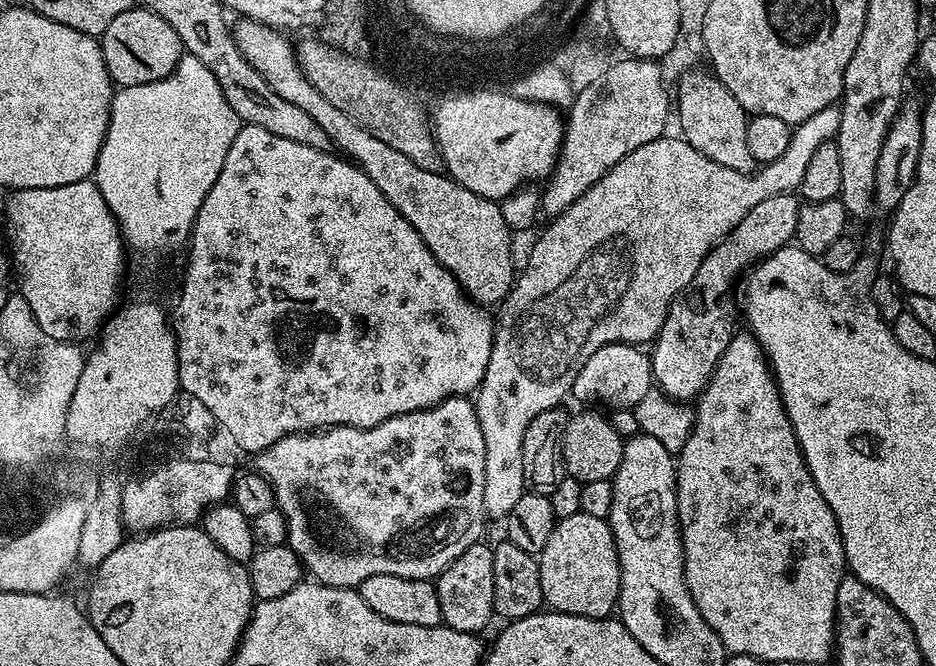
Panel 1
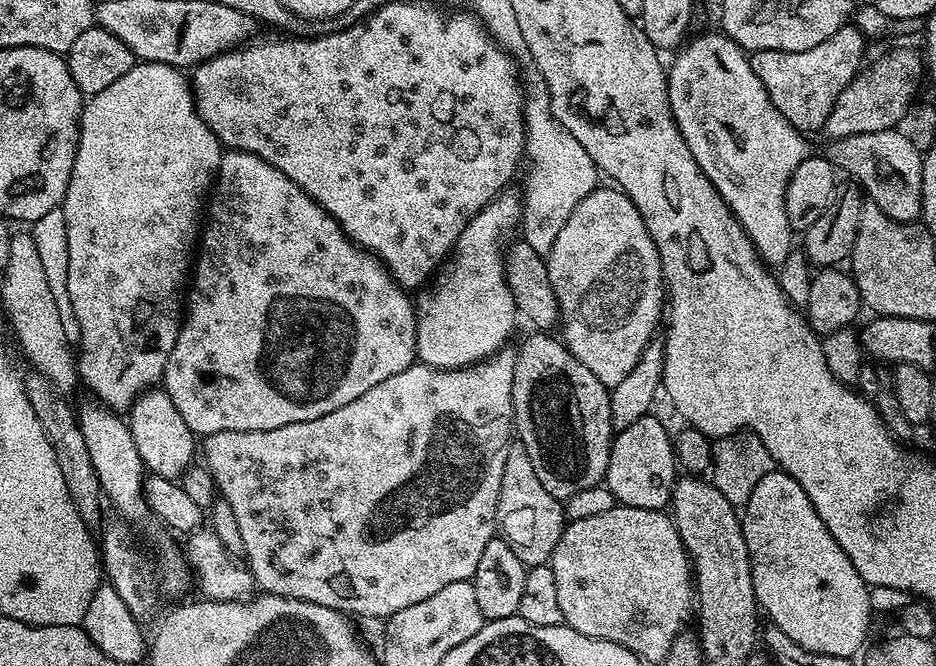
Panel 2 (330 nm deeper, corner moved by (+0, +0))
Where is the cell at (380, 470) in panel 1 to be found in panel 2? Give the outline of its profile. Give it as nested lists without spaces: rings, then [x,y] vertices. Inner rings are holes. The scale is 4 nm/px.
[[[504,346],[504,347],[502,347],[502,348],[500,348],[500,350],[499,350],[499,351],[496,351],[496,352],[495,352],[495,353],[493,353],[493,354],[492,354],[492,355],[490,355],[490,356],[488,356],[488,358],[487,358],[487,359],[485,359],[485,360],[479,360],[479,361],[477,361],[477,363],[476,363],[476,364],[471,364],[471,365],[469,365],[469,366],[468,366],[468,367],[465,367],[465,368],[432,368],[432,367],[430,367],[430,366],[429,366],[429,364],[421,364],[421,363],[419,363],[419,362],[414,362],[414,363],[413,363],[413,364],[412,364],[412,365],[411,365],[411,366],[410,366],[410,367],[409,367],[409,368],[407,368],[407,369],[406,369],[406,370],[402,370],[402,374],[394,374],[394,378],[386,378],[386,382],[378,382],[378,386],[373,386],[373,388],[371,388],[371,390],[366,390],[366,394],[362,394],[362,398],[354,398],[354,402],[346,402],[346,406],[342,406],[342,407],[340,407],[340,409],[339,409],[339,410],[330,410],[330,414],[322,414],[322,418],[314,418],[314,419],[313,419],[313,420],[307,420],[307,421],[306,421],[306,422],[294,422],[294,423],[293,423],[293,424],[291,424],[291,425],[290,425],[290,426],[278,426],[278,430],[254,430],[254,431],[253,431],[253,432],[243,432],[243,431],[242,431],[242,430],[222,430],[222,431],[221,431],[221,432],[219,432],[219,433],[218,433],[218,434],[210,434],[210,435],[209,435],[209,436],[206,436],[206,437],[203,437],[203,440],[202,440],[202,460],[203,460],[203,463],[204,463],[204,464],[205,464],[205,465],[206,465],[206,466],[207,466],[207,468],[208,468],[208,469],[209,469],[209,470],[210,470],[210,474],[211,474],[211,475],[212,475],[212,477],[213,477],[213,478],[214,478],[214,482],[215,482],[215,483],[216,483],[216,490],[217,490],[217,493],[219,493],[219,495],[220,495],[220,496],[221,496],[221,497],[222,497],[222,499],[223,499],[223,500],[225,500],[225,501],[226,501],[226,502],[230,502],[230,510],[234,510],[234,519],[235,519],[235,520],[236,520],[236,521],[238,521],[238,527],[239,527],[239,530],[240,530],[240,533],[242,533],[242,535],[243,535],[243,536],[244,536],[244,537],[243,537],[243,538],[242,538],[242,546],[243,546],[243,547],[244,547],[244,555],[243,555],[243,559],[244,559],[244,560],[245,560],[245,561],[246,561],[246,563],[247,563],[247,566],[248,566],[248,568],[249,568],[249,570],[251,570],[251,572],[252,572],[252,578],[253,578],[253,581],[254,581],[254,584],[255,584],[255,587],[256,587],[256,588],[257,588],[257,589],[259,589],[259,591],[260,591],[260,592],[261,592],[261,593],[264,593],[264,594],[267,594],[267,595],[270,595],[270,596],[285,596],[285,597],[286,597],[286,598],[298,598],[298,599],[299,599],[299,600],[301,600],[301,601],[302,601],[302,602],[314,602],[314,603],[315,603],[315,604],[317,604],[317,605],[318,605],[318,606],[330,606],[330,610],[338,610],[338,611],[339,611],[339,612],[342,612],[342,613],[345,613],[345,614],[347,614],[347,615],[348,615],[348,616],[349,616],[349,617],[352,617],[352,618],[357,618],[357,617],[356,617],[356,616],[380,616],[380,617],[379,617],[379,618],[387,618],[387,617],[390,617],[390,616],[393,616],[393,615],[394,615],[394,614],[395,614],[395,612],[397,612],[397,611],[398,611],[398,610],[406,610],[406,606],[414,606],[414,602],[423,602],[423,600],[424,600],[424,599],[425,599],[425,598],[430,598],[430,594],[438,594],[438,590],[442,590],[442,586],[450,586],[450,582],[458,582],[458,581],[459,581],[459,580],[471,580],[471,578],[472,578],[472,576],[473,576],[473,575],[474,575],[474,574],[475,574],[475,573],[476,573],[476,571],[477,571],[477,570],[478,570],[478,561],[479,561],[479,560],[481,560],[481,559],[482,559],[482,549],[484,549],[484,548],[485,548],[485,546],[486,546],[486,542],[490,542],[490,541],[491,541],[491,540],[492,540],[492,538],[493,538],[493,535],[494,535],[494,533],[495,533],[495,532],[496,532],[496,531],[497,531],[497,528],[498,528],[498,525],[497,525],[497,522],[496,522],[496,507],[497,507],[497,506],[498,506],[498,490],[499,490],[499,489],[500,489],[500,487],[501,487],[501,486],[502,486],[502,465],[503,465],[503,464],[504,464],[504,463],[505,463],[505,462],[506,462],[506,450],[507,450],[507,449],[508,449],[508,447],[510,447],[510,446],[511,446],[511,444],[512,444],[512,443],[513,443],[513,442],[514,442],[514,421],[513,421],[513,419],[512,419],[512,383],[513,383],[513,382],[514,382],[514,366],[515,366],[515,365],[516,365],[516,348],[515,348],[515,347],[512,347],[512,346]]]

